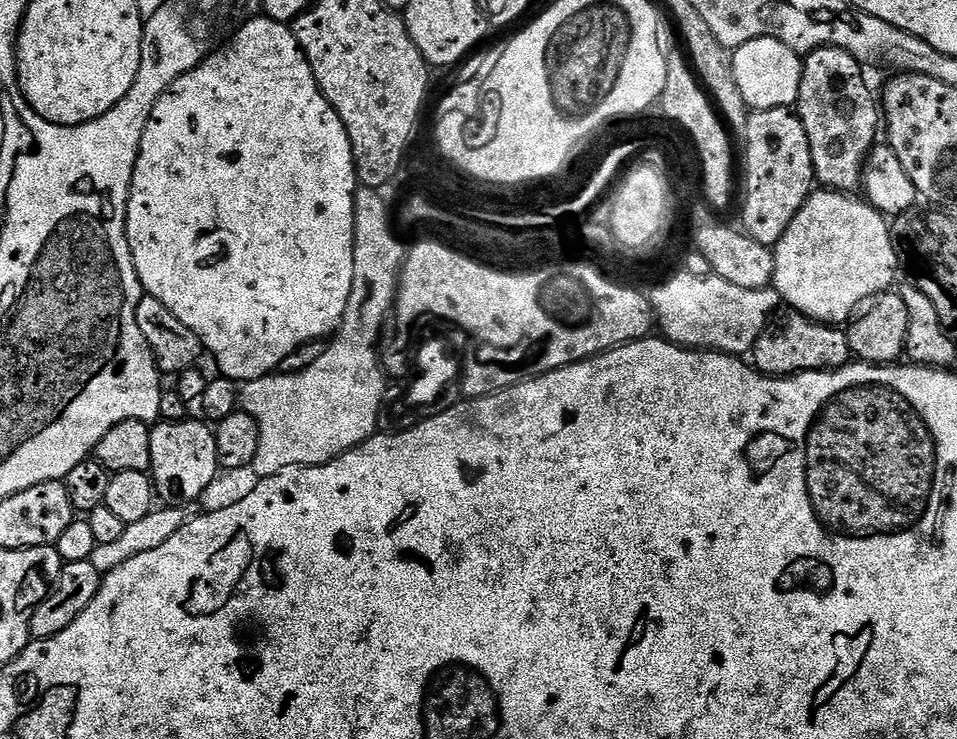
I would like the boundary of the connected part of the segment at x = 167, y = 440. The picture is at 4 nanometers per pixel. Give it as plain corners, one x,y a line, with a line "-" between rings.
203,419
157,423
150,434
150,475
157,497
168,506
192,506
221,471
216,433

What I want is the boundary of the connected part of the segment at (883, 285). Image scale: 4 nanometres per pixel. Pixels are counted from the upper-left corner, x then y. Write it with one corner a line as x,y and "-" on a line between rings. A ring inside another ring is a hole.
816,190
809,196
802,210
798,210
794,222
786,226
786,234
782,234
774,246
774,278
771,287
776,289
781,301
791,311
800,312
818,324
844,326
857,315
856,307
859,304
867,305
895,285
892,283
896,280
896,268
898,272
892,230
889,221
877,208
856,194

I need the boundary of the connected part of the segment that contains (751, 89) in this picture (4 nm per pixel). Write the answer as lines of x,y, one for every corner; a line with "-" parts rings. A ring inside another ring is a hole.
754,38
743,44
741,48
731,53
734,82
738,82
738,90
742,90
742,98
747,102
749,109
761,112
775,108
791,109
800,99
800,87
804,77
804,61
801,53
790,50
786,42
778,42
778,38

